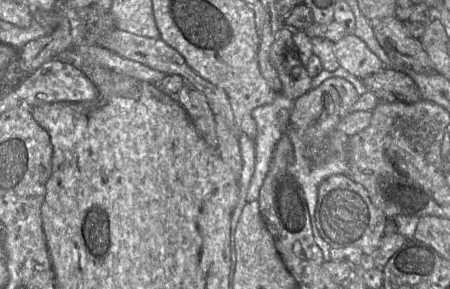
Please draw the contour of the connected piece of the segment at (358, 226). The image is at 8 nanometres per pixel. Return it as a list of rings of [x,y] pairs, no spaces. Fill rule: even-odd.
[[[332,175],[317,189],[314,218],[320,236],[331,248],[356,247],[373,256],[384,234],[387,218],[370,200],[366,189],[347,175]]]

